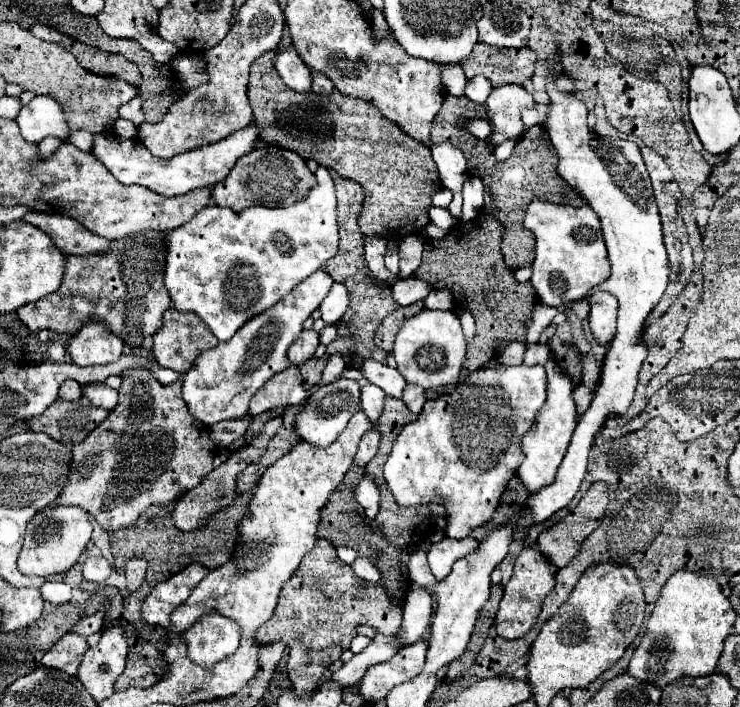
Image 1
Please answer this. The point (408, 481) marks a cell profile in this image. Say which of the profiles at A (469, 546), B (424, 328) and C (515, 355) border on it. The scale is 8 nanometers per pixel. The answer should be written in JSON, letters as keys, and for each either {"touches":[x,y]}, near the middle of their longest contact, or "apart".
{"A":{"touches":[455,538]},"B":{"touches":[454,387]},"C":{"touches":[511,365]}}

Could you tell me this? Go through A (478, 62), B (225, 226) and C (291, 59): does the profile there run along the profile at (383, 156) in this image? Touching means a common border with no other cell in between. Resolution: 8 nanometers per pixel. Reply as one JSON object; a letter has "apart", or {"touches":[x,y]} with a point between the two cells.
{"A":"apart","B":{"touches":[325,166]},"C":{"touches":[282,78]}}

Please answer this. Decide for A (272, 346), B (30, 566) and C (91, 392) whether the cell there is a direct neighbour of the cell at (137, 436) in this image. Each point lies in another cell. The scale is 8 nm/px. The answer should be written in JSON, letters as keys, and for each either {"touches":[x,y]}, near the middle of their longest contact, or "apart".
{"A":{"touches":[188,409]},"B":{"touches":[76,506]},"C":{"touches":[117,400]}}

